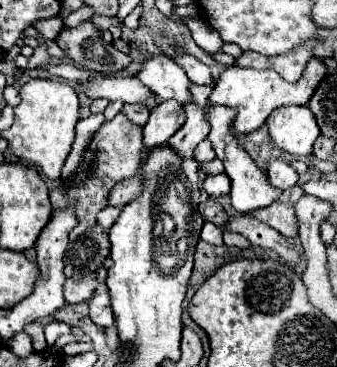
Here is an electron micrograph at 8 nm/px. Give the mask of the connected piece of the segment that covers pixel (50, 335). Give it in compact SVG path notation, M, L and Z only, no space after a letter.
M53 321L44 327L45 339L49 346L52 346L57 338L63 334L73 335L71 326L62 322L59 323Z

